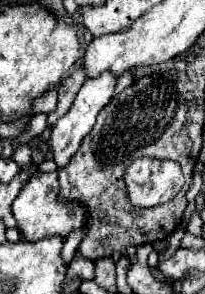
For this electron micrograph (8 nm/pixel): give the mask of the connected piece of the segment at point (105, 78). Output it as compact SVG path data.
M109 73L99 75L97 79L87 79L87 81L83 83L83 87L79 89L79 93L77 93L77 97L75 97L71 109L67 111L67 115L63 115L63 117L53 125L51 137L49 137L49 149L51 149L51 153L53 153L53 161L57 163L59 169L63 169L63 167L69 163L69 159L77 153L77 149L79 149L83 137L93 129L97 113L111 101L113 89L115 89L115 79L113 79L113 75L109 75Z

